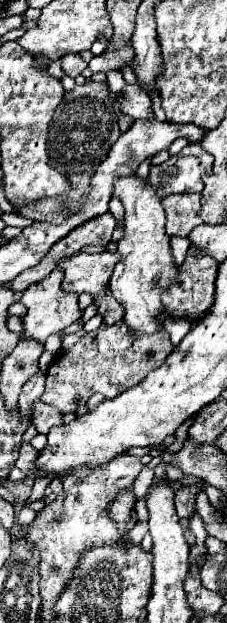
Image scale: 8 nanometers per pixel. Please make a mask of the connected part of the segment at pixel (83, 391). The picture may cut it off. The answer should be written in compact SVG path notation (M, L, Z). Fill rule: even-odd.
M103 323L97 331L85 333L75 345L51 361L47 367L41 401L57 407L61 413L73 413L79 405L85 405L93 393L101 393L107 399L117 397L127 391L127 387L135 387L139 381L143 381L149 371L163 365L171 351L173 345L165 331L159 331L159 335L139 335L139 339L131 339L131 329L127 323Z

